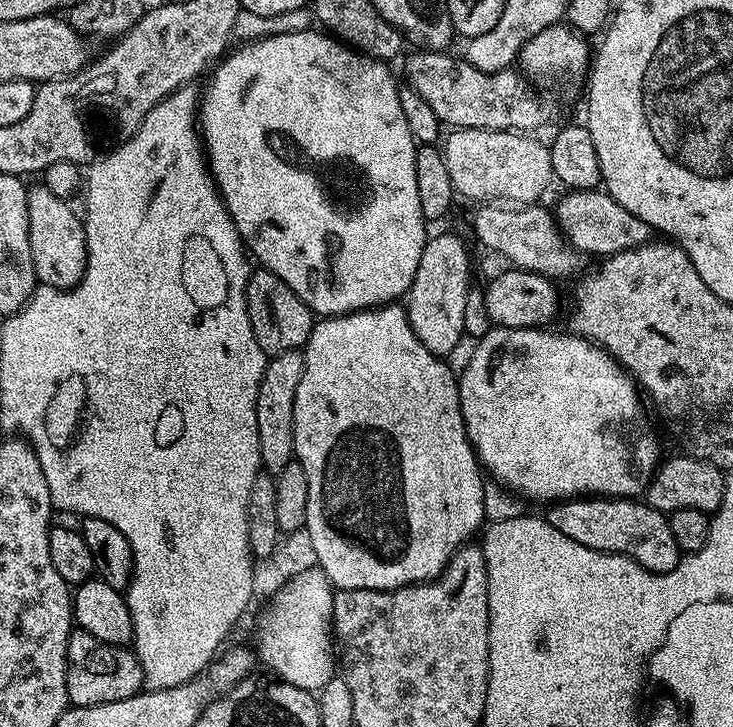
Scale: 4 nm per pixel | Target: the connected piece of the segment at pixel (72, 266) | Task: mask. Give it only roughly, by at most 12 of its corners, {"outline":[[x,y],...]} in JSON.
{"outline":[[43,182],[28,188],[36,279],[84,277],[84,221]]}

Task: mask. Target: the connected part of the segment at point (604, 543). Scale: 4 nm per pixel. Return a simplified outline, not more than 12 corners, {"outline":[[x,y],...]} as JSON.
{"outline":[[569,498],[548,524],[590,546],[672,572],[667,515],[636,498]]}

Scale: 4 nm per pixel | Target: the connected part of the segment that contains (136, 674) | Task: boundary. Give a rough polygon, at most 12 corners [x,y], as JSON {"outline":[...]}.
{"outline":[[68,637],[69,705],[122,702],[144,688],[135,651]]}

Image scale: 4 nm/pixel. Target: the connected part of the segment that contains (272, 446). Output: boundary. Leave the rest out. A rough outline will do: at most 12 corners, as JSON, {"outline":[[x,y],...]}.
{"outline":[[279,352],[258,386],[263,471],[293,463],[304,353]]}

